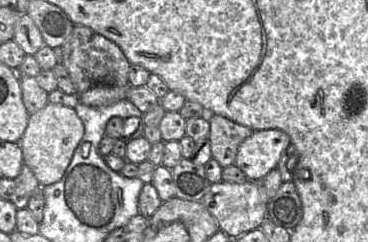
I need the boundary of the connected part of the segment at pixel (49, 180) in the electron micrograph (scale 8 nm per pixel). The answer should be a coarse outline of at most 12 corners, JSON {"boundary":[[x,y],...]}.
{"boundary":[[48,103],[19,144],[40,186],[63,177],[84,132],[75,109]]}

